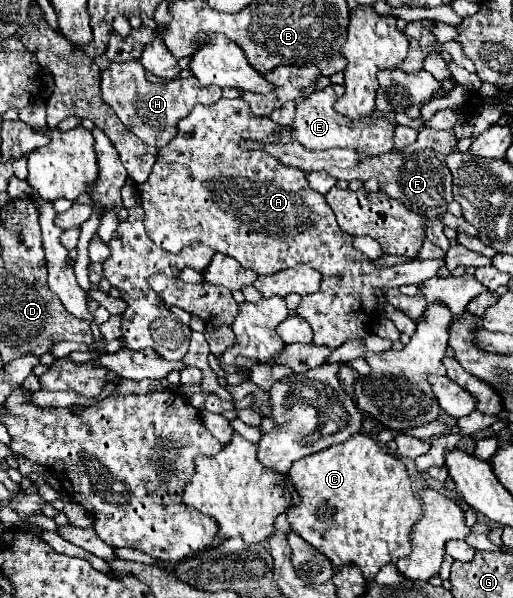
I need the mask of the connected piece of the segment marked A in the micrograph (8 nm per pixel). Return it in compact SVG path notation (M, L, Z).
M221 98L213 106L195 106L193 112L179 122L179 132L173 142L159 150L151 176L137 186L141 208L145 210L143 224L149 238L157 246L173 254L177 254L191 242L205 242L207 246L235 258L237 262L241 262L241 266L251 268L257 274L273 274L295 264L309 264L311 268L319 270L323 276L321 288L315 294L302 297L301 304L297 306L297 316L307 320L313 328L315 344L335 350L347 340L365 338L369 334L367 328L373 320L371 312L377 312L377 296L373 294L375 288L391 290L409 284L409 280L415 280L415 284L419 286L421 282L437 276L437 270L445 266L445 260L409 260L405 264L377 268L367 256L353 248L355 238L345 234L337 226L335 214L325 196L305 186L305 174L301 174L301 170L281 166L277 158L271 158L263 150L255 150L253 154L245 154L245 150L239 150L239 142L243 142L245 138L265 142L289 142L289 132L281 136L273 134L273 130L277 128L281 126L271 122L269 118L253 118L249 114L249 106L245 106L241 98Z

